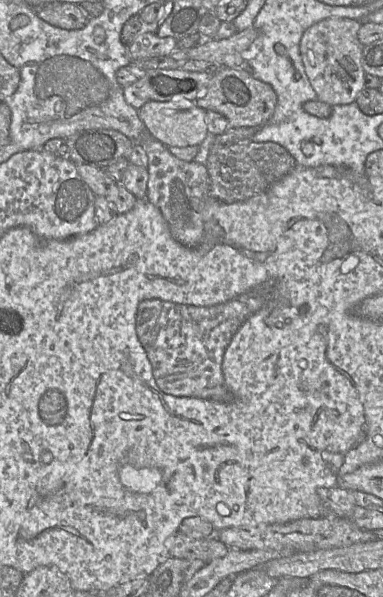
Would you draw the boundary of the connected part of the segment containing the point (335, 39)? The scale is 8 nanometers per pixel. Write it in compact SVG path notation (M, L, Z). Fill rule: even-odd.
M327 18L309 27L300 40L305 73L318 100L334 107L354 102L364 87L362 49L358 40L361 23L355 19Z

